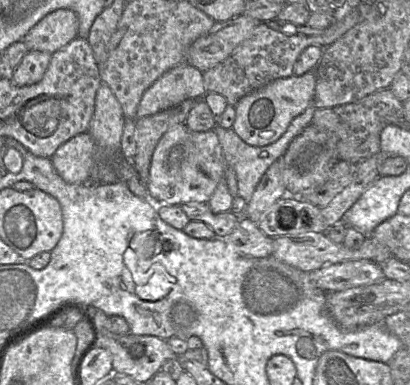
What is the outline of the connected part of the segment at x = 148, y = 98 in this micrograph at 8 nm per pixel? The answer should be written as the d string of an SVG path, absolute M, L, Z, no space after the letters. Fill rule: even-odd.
M183 62L162 74L144 93L136 118L151 116L187 99L203 99L203 72Z

